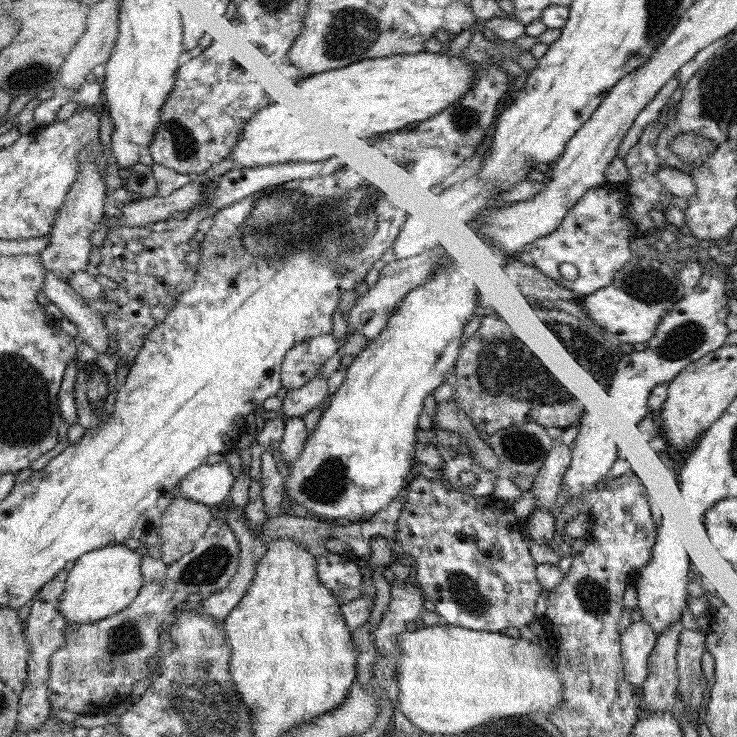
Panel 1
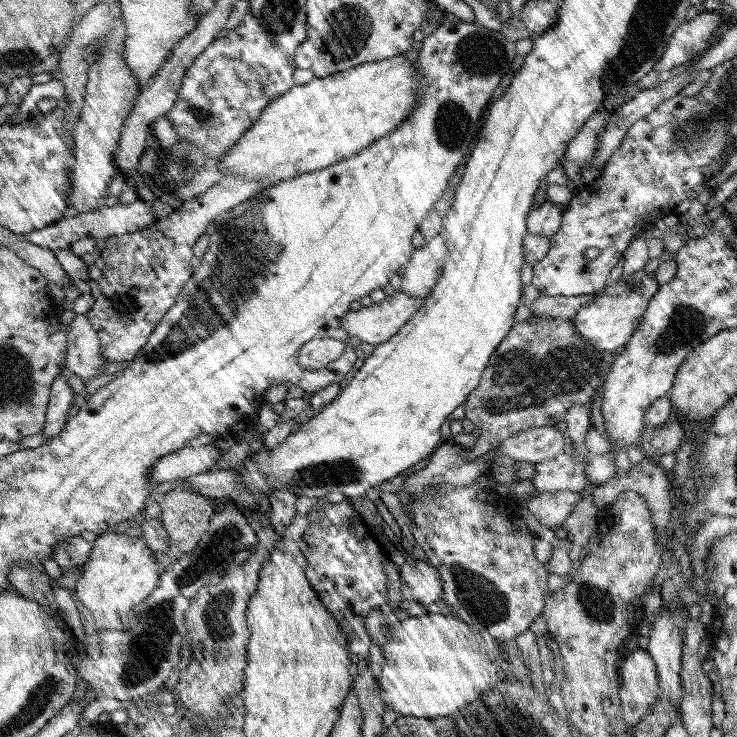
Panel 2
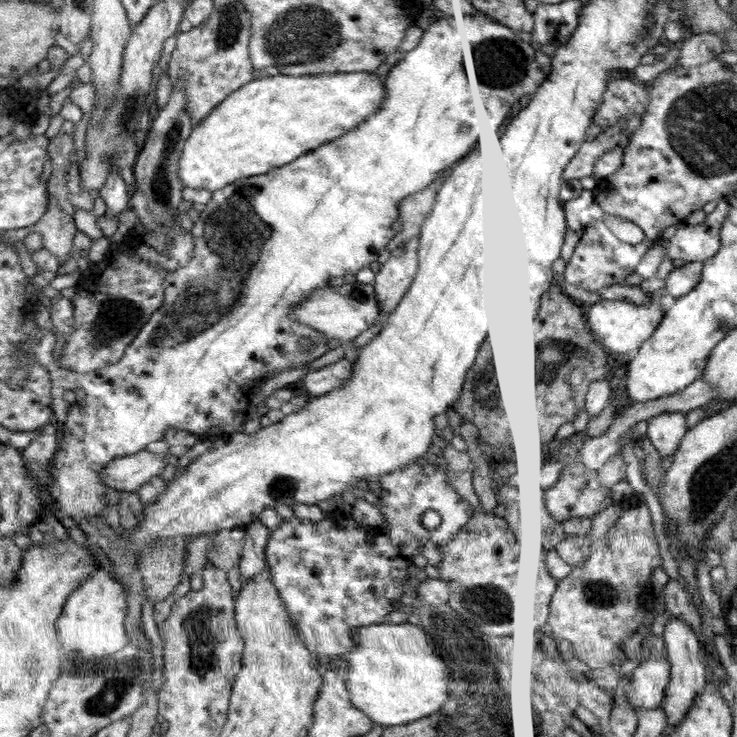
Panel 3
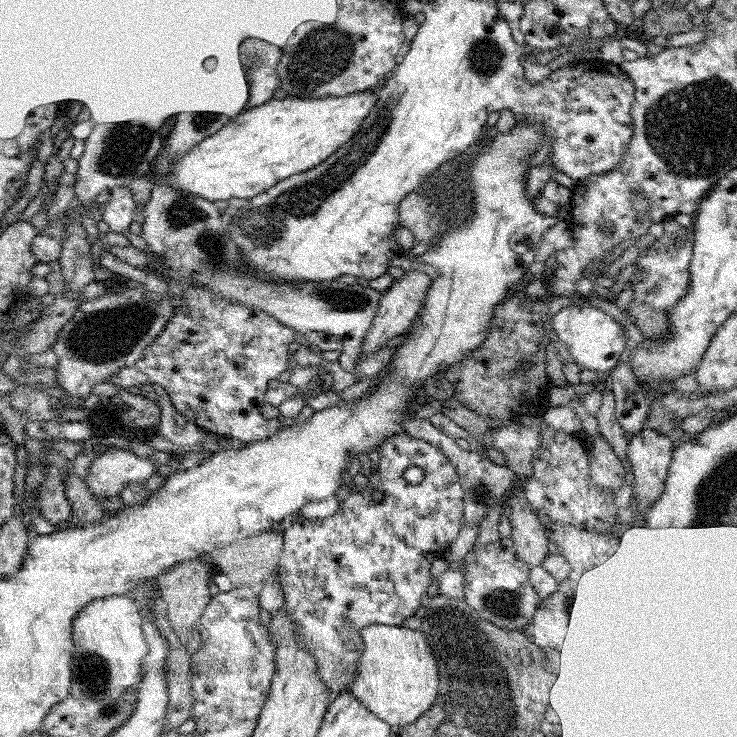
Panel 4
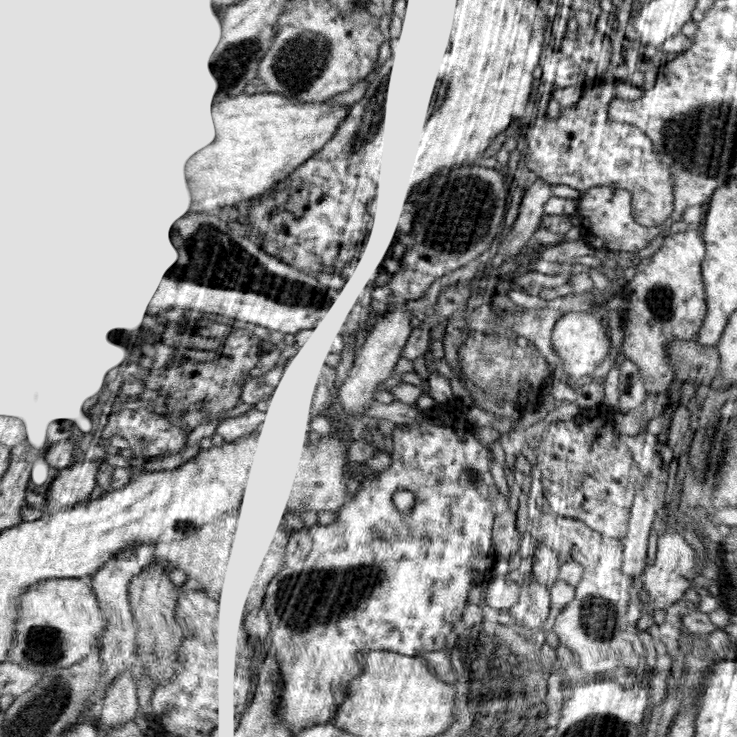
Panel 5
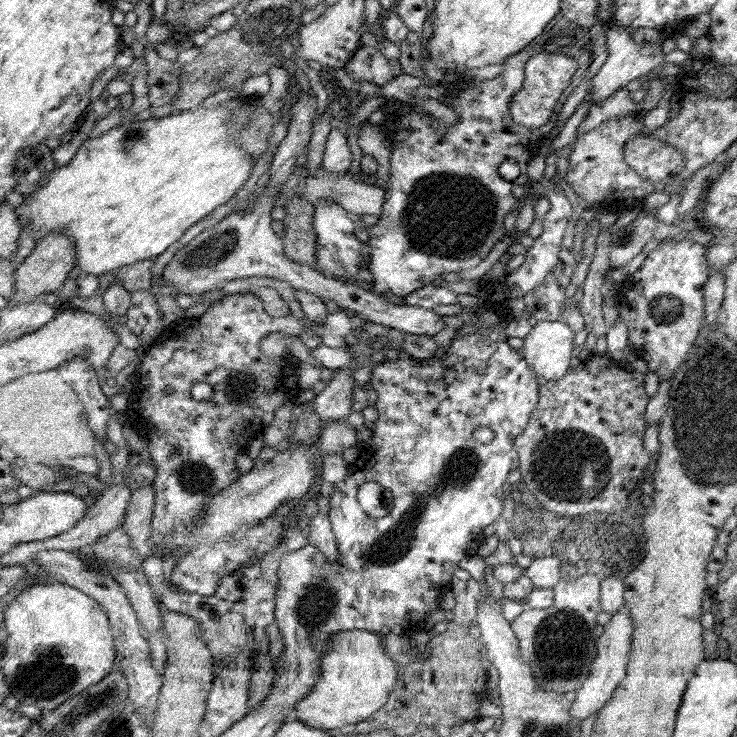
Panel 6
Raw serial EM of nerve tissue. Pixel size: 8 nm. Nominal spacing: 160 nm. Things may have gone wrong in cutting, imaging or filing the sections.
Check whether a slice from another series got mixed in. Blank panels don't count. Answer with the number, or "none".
none

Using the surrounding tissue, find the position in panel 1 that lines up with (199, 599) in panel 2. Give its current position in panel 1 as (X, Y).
(176, 617)

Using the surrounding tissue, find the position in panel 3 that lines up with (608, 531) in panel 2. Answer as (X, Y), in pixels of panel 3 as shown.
(617, 522)

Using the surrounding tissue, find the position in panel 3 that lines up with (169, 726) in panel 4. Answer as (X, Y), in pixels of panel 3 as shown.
(145, 723)

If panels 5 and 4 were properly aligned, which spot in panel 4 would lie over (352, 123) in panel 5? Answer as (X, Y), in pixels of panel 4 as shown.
(363, 125)

